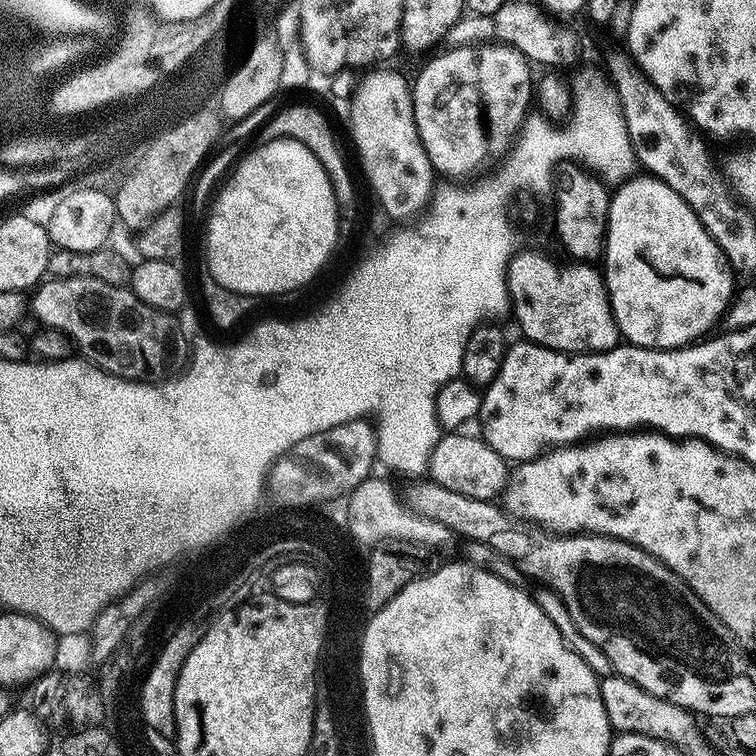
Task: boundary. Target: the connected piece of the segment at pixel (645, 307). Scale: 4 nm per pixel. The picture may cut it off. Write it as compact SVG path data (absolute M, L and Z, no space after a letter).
M651 174L640 175L626 180L616 191L611 193L608 202L608 234L602 257L602 265L604 264L602 275L608 286L608 301L612 304L612 313L620 328L620 335L627 343L637 344L639 348L682 348L699 341L705 334L711 333L713 331L711 328L719 320L721 323L722 317L727 313L734 299L734 287L732 288L734 269L728 263L728 257L725 256L723 250L716 245L716 239L706 231L704 224L698 219L693 208L677 192L670 190L670 186L657 180L655 176Z

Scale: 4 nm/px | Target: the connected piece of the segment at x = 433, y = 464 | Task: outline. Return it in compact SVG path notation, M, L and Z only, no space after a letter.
M441 435L440 441L428 456L427 475L433 484L446 486L446 490L454 490L454 494L466 494L466 498L493 501L503 491L509 467L504 457L498 455L479 435L462 435Z

